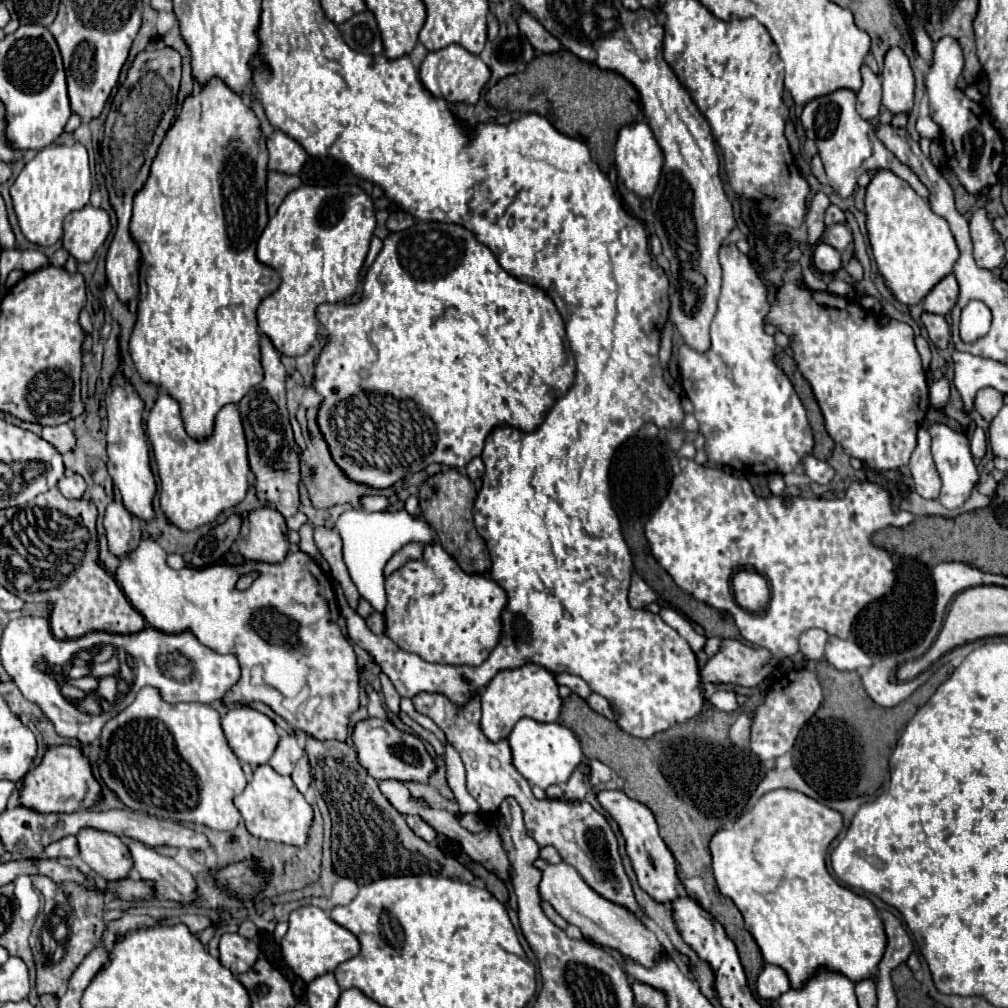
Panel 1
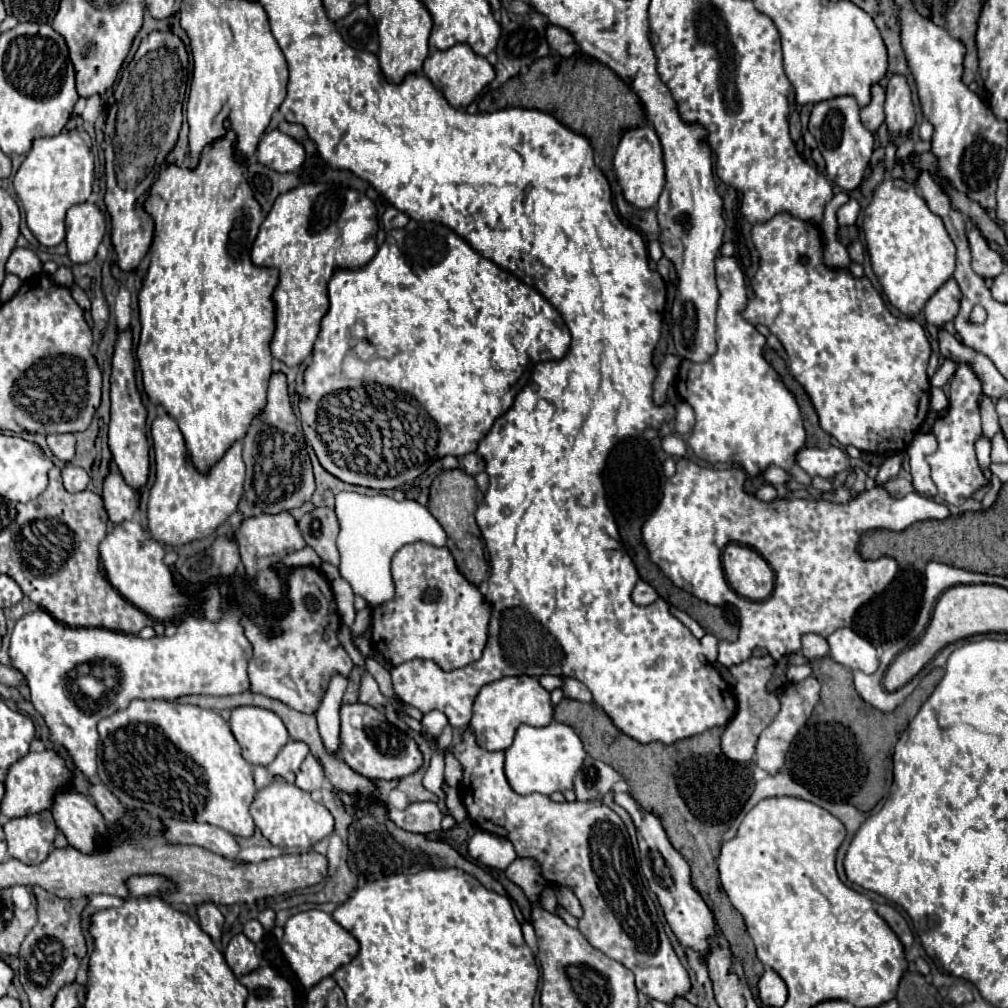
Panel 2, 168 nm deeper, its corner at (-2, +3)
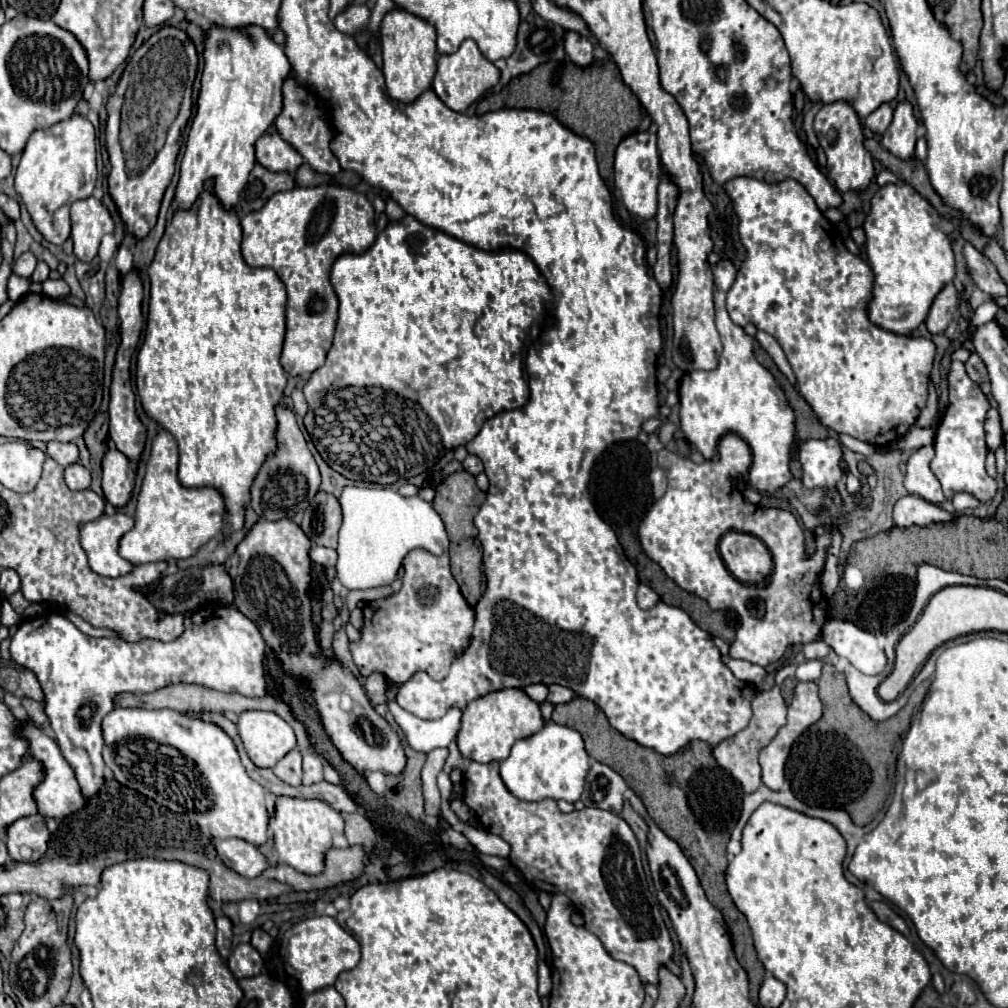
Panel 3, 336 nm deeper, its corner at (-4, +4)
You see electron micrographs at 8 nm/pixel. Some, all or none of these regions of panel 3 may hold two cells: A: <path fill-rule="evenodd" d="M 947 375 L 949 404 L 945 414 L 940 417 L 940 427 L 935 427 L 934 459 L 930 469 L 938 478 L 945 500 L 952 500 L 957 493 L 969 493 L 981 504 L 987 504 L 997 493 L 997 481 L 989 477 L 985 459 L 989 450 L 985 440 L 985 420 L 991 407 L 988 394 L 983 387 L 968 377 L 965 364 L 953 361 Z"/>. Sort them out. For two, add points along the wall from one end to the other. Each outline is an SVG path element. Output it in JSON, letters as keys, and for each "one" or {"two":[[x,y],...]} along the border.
{"A":"one"}

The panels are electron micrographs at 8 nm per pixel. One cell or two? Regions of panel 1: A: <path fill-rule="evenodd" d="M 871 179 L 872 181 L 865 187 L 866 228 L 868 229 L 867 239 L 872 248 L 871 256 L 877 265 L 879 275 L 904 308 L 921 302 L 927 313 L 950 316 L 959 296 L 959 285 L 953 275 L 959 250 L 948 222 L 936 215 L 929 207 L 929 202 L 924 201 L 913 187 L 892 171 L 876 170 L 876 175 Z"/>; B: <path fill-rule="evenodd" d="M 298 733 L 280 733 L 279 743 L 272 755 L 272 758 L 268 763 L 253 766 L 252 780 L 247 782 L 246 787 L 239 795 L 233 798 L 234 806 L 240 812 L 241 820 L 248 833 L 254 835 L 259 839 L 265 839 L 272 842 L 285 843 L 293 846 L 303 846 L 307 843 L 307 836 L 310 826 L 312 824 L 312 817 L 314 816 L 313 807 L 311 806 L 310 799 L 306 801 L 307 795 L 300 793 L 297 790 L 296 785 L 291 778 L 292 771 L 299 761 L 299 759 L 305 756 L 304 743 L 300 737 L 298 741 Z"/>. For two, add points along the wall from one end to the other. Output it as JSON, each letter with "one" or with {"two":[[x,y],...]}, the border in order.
{"A":{"two":[[952,273],[946,274],[923,297],[921,302]]},"B":{"two":[[268,762],[281,774],[290,776]]}}

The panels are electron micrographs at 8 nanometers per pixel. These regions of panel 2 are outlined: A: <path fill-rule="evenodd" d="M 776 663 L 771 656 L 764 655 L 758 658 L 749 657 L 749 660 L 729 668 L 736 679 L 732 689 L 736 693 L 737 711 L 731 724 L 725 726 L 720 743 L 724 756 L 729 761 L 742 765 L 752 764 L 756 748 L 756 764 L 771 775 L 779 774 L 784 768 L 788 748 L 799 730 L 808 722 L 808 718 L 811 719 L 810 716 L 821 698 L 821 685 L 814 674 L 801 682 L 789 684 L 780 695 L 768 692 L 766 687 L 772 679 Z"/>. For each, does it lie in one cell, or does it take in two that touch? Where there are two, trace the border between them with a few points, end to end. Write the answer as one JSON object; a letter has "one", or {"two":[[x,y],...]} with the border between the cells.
{"A":{"two":[[779,695],[780,709],[757,737],[756,747]]}}

